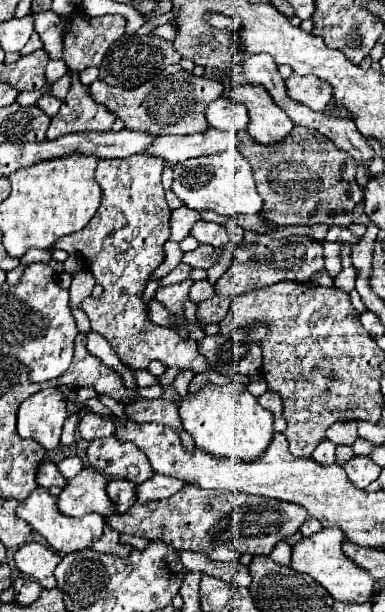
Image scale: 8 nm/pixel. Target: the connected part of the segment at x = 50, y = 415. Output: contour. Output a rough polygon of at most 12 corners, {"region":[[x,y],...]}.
{"region":[[47,388],[21,402],[17,432],[59,446],[65,396]]}

